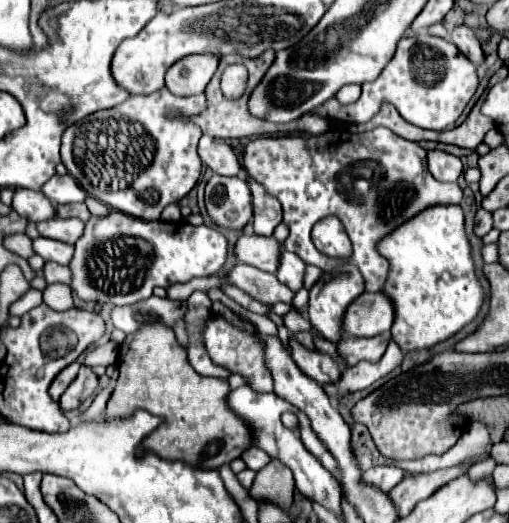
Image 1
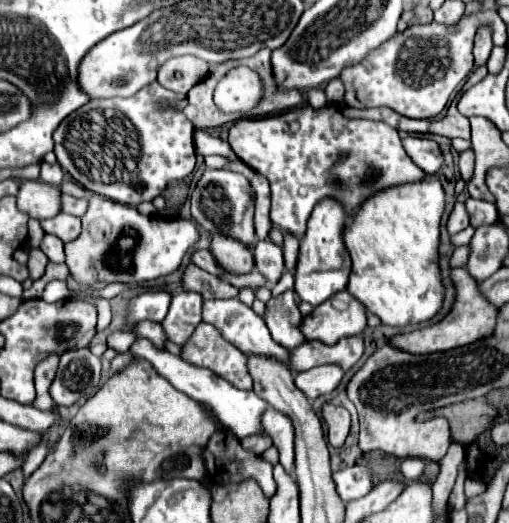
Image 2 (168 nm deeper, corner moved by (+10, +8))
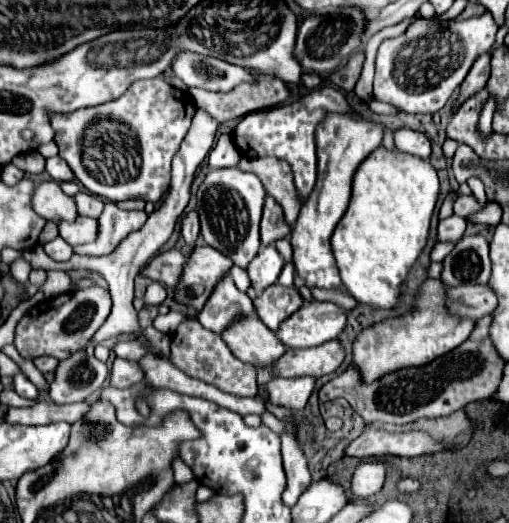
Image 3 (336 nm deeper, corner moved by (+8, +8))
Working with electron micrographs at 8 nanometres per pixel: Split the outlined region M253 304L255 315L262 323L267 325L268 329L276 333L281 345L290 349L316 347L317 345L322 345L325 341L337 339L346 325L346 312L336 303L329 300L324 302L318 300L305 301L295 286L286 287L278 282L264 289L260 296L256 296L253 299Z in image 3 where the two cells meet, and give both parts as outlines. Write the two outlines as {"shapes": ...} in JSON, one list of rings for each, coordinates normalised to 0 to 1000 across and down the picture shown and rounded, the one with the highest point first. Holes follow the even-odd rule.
{"shapes":[[[[546,539],[497,572],[501,602],[536,635],[546,631],[558,610],[599,579],[580,547],[562,549]]],[[[613,574],[558,610],[540,637],[558,663],[601,667],[662,648],[678,621],[674,589],[646,574]]]]}

